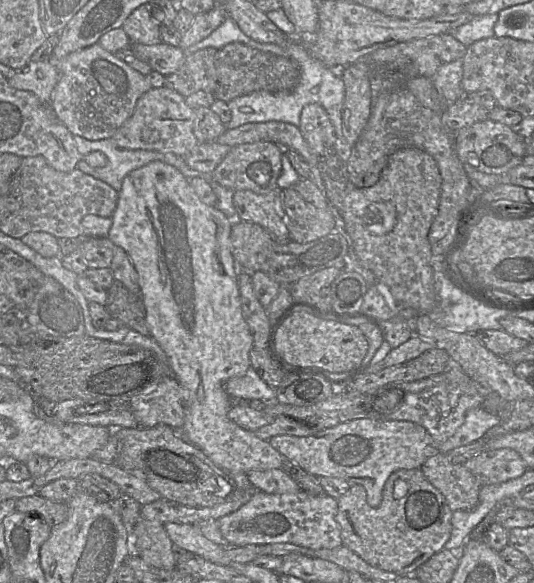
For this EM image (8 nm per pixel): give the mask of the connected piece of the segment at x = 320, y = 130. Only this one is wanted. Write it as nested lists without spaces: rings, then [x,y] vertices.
[[[310,103],[303,107],[299,129],[310,149],[318,157],[333,149],[334,127],[326,110],[320,104]]]

